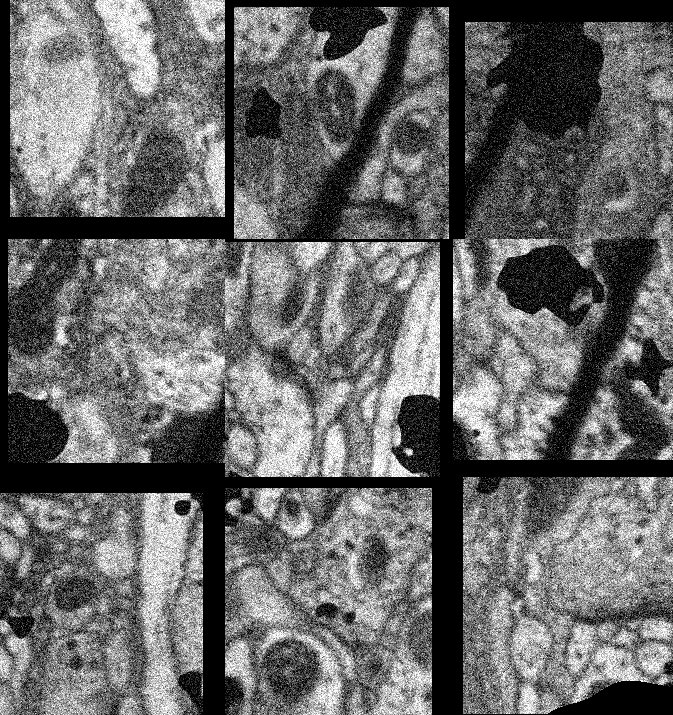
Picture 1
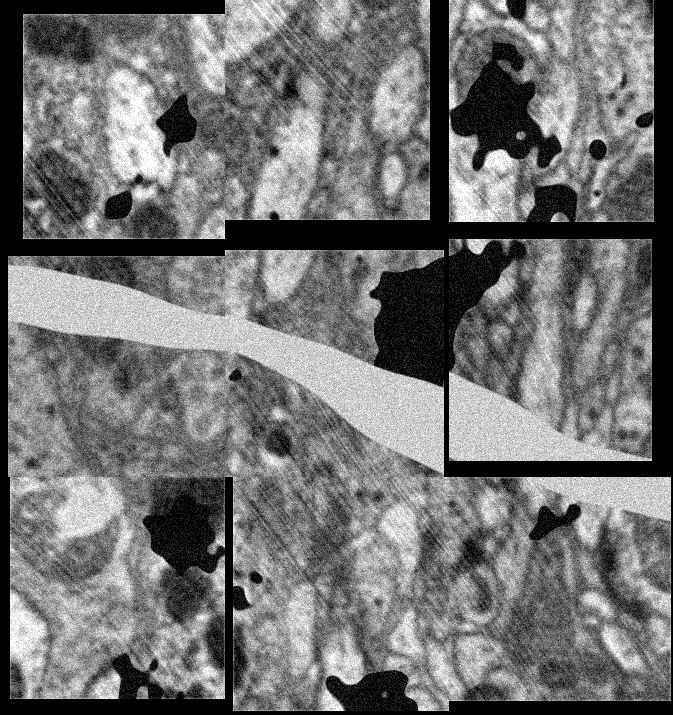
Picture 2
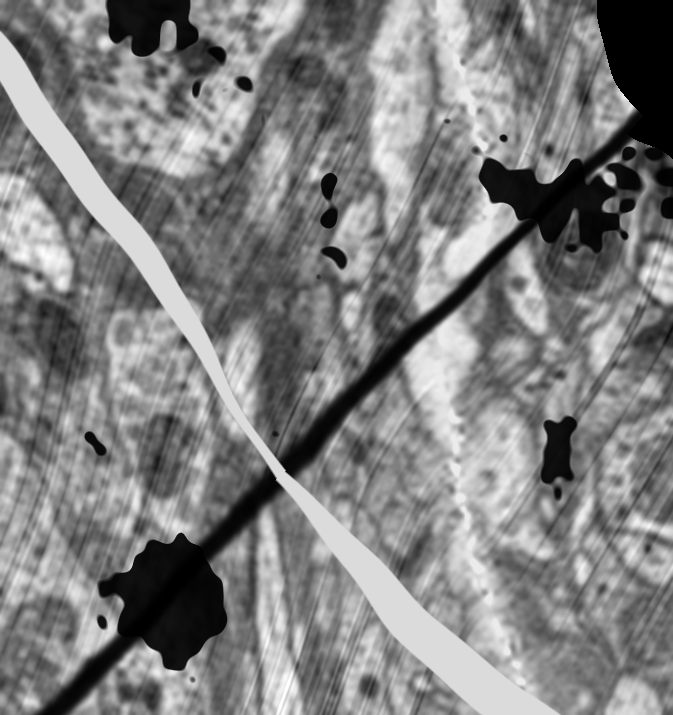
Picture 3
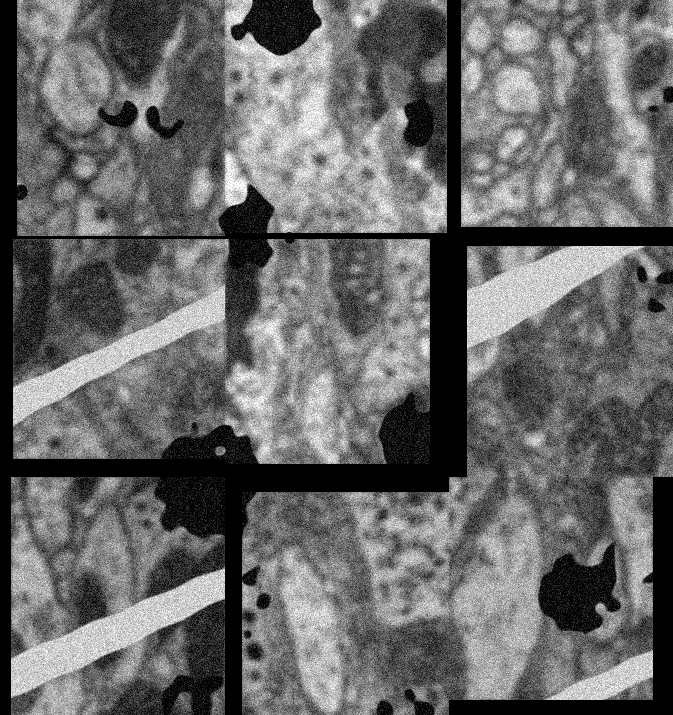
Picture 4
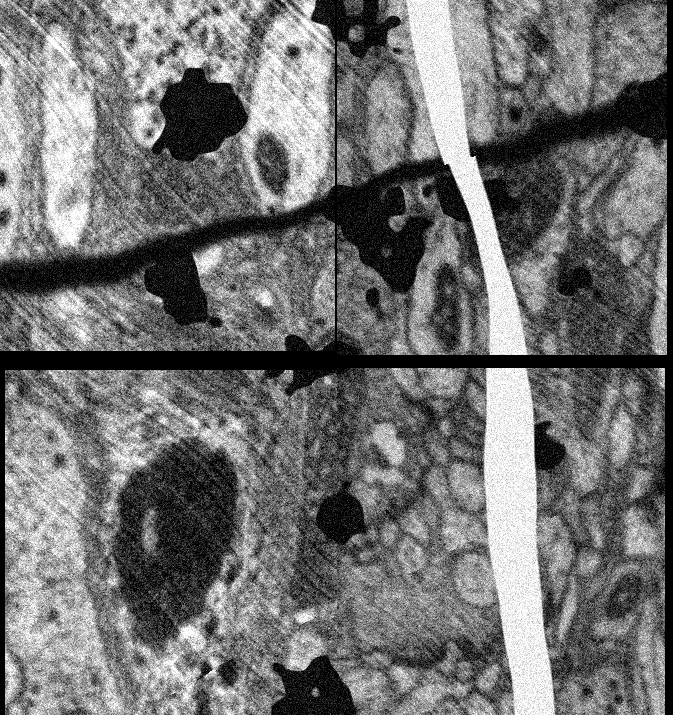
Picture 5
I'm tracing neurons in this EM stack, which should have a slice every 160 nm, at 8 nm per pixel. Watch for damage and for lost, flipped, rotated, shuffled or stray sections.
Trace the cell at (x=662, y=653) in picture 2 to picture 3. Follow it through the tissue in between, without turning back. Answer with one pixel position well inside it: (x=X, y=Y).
(x=652, y=560)

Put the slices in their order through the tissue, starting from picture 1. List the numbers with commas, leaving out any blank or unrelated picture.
1, 5, 4, 2, 3

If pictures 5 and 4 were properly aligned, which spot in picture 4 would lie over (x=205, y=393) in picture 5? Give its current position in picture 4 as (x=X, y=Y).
(x=224, y=410)

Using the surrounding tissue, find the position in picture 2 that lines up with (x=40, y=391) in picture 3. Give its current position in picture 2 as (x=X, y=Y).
(x=104, y=274)

